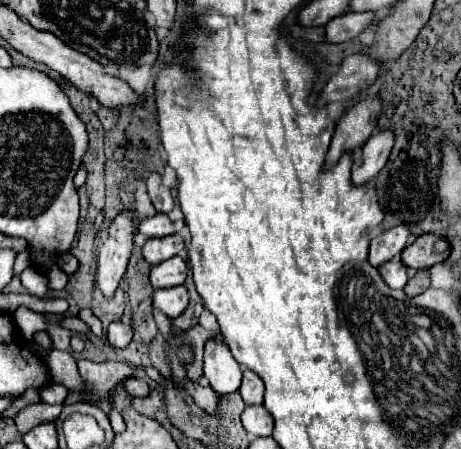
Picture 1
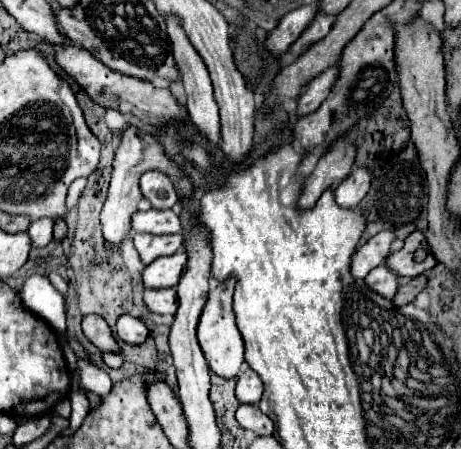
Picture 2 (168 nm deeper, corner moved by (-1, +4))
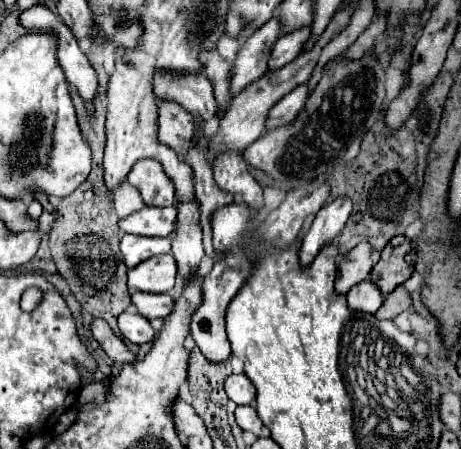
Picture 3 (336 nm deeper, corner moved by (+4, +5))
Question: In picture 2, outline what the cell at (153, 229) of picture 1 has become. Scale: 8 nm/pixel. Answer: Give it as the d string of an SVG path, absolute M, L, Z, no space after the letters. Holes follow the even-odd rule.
M147 210L147 212L135 212L131 218L131 228L135 232L147 232L147 234L177 234L181 232L179 226L179 214L175 210Z

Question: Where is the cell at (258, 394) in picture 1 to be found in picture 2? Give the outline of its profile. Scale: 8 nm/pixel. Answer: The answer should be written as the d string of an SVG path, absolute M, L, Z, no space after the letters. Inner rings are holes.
M247 370L243 376L237 378L235 396L241 404L259 404L261 394L263 394L263 382L257 376L257 372Z

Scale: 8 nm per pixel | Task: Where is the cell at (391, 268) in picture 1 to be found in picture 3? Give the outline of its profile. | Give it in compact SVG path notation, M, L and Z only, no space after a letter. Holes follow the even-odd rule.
M364 279L362 283L356 283L346 297L348 297L350 309L364 311L364 313L376 313L384 301L384 295L380 295L380 289L370 285L368 279Z

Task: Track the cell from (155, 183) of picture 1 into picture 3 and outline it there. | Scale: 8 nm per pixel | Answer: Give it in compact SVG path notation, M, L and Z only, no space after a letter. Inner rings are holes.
M154 159L138 161L128 173L128 183L140 191L146 205L154 207L174 205L174 187L166 177L162 165Z

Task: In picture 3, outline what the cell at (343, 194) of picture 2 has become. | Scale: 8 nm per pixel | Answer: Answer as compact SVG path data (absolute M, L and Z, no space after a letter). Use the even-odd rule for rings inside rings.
M338 197L330 203L326 203L316 213L316 219L314 219L310 231L306 233L302 249L300 249L302 265L308 265L316 257L316 253L342 231L350 213L352 213L352 201L348 201L346 197Z

